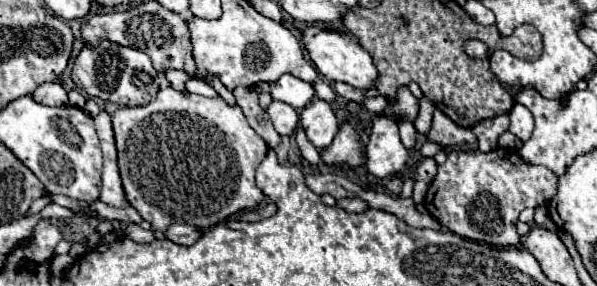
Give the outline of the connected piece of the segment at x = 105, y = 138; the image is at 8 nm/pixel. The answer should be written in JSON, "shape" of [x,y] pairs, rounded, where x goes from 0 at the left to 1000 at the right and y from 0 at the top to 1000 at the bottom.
{"shape":[[[179,388],[166,395],[166,444],[176,430],[176,451],[166,451],[166,493],[173,521],[173,654],[166,696],[189,724],[213,724],[213,696],[203,654],[199,584],[196,584],[196,528],[193,528],[193,486],[186,451],[186,402]]]}

